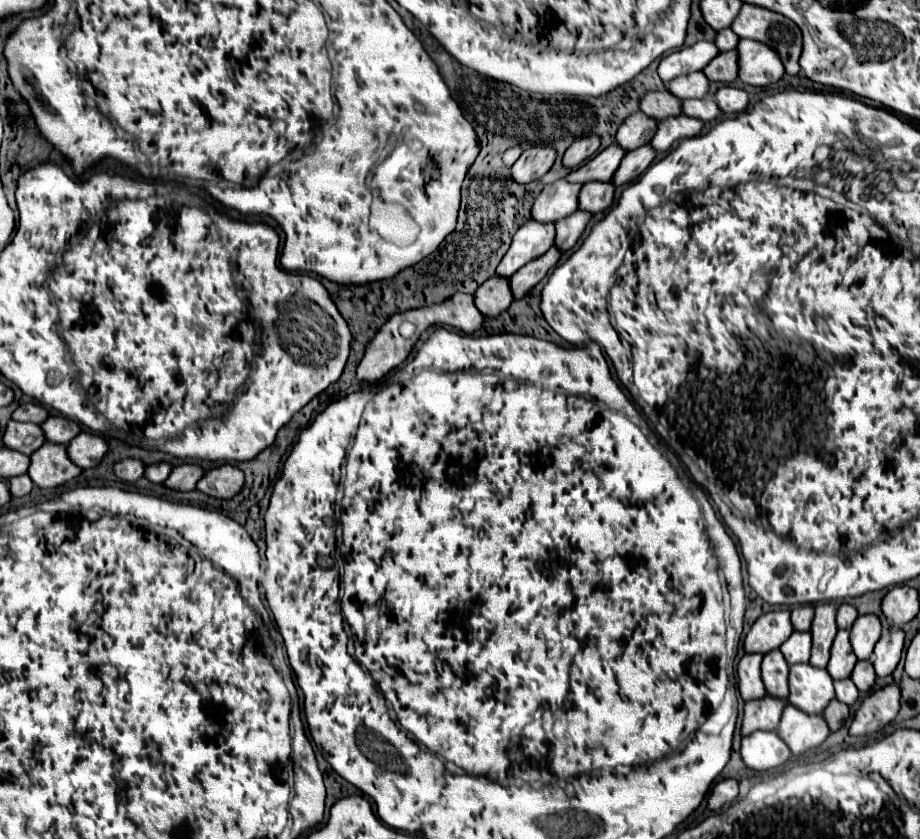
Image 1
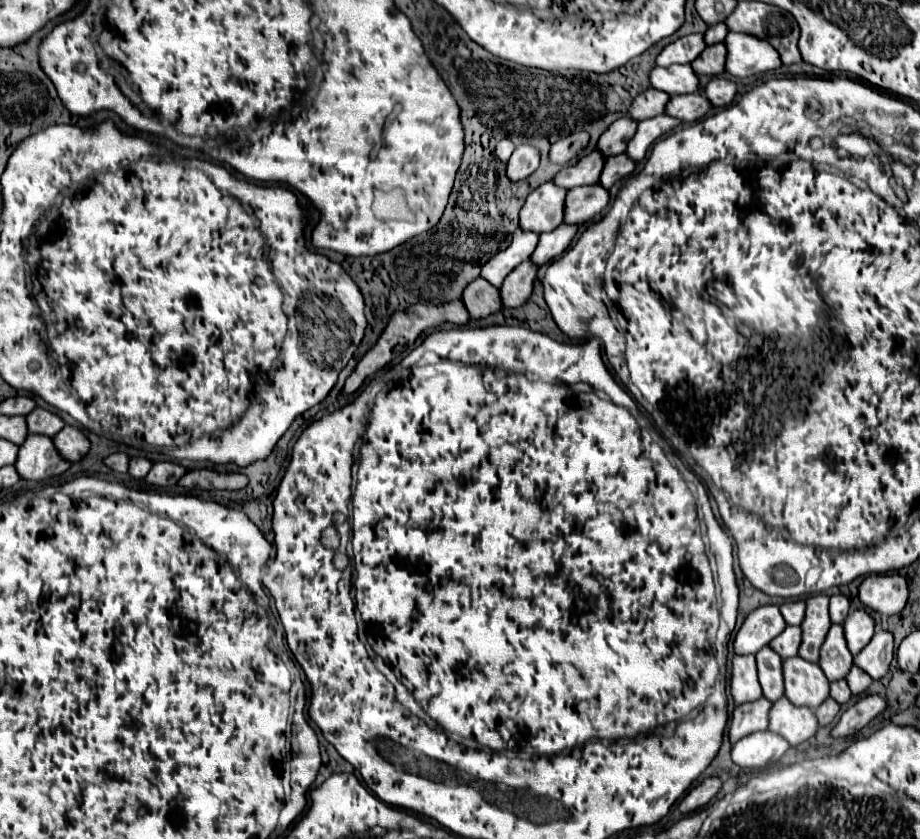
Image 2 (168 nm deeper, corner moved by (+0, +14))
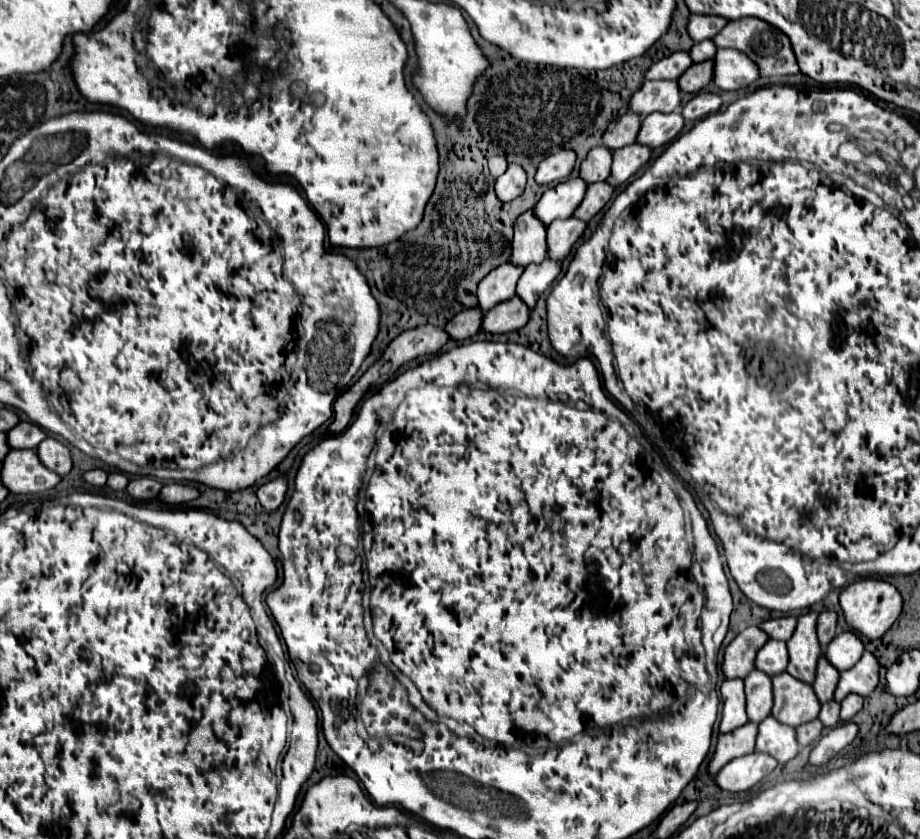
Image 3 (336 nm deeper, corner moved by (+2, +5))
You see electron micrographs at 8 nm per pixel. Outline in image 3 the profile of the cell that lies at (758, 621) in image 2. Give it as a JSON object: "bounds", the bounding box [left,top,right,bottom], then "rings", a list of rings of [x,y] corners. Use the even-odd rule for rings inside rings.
{"bounds":[722,625,770,679],"rings":[[[756,625],[744,629],[726,647],[724,661],[722,661],[722,673],[728,679],[734,679],[734,677],[740,677],[742,679],[742,677],[746,677],[754,669],[756,653],[760,651],[760,647],[764,647],[768,643],[768,639],[770,639],[768,633],[762,631]]]}

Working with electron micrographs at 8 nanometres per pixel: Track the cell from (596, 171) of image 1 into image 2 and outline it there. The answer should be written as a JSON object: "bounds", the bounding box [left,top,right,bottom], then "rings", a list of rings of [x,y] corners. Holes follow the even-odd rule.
{"bounds":[554,150,604,190],"rings":[[[598,150],[590,152],[588,156],[584,156],[582,160],[578,160],[576,164],[564,166],[556,176],[554,176],[554,184],[562,186],[566,190],[572,190],[574,186],[592,186],[598,182],[600,172],[604,166],[604,158]]]}

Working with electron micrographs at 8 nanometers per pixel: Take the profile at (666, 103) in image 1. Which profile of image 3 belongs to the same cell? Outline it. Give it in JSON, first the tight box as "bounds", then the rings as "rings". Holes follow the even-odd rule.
{"bounds":[604,113,642,151],"rings":[[[624,113],[622,117],[614,119],[610,125],[608,125],[608,131],[604,131],[604,145],[612,151],[620,149],[620,147],[626,147],[630,143],[636,141],[638,133],[640,133],[640,127],[642,127],[642,117],[636,115],[636,113]]]}

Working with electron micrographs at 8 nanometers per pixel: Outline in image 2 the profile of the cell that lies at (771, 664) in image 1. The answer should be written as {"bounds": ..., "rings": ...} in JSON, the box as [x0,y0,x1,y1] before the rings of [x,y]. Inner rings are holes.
{"bounds":[756,646,784,702],"rings":[[[768,646],[756,654],[758,680],[762,686],[762,696],[770,702],[776,702],[784,696],[782,690],[782,658]]]}

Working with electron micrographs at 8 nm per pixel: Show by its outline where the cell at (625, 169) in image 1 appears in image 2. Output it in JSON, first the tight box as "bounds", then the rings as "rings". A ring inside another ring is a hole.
{"bounds":[600,154,634,190],"rings":[[[620,154],[620,156],[614,156],[614,158],[608,158],[608,162],[604,164],[604,170],[600,174],[600,186],[610,190],[610,186],[614,182],[618,182],[620,178],[628,176],[632,170],[634,170],[634,160],[630,160],[626,154]]]}

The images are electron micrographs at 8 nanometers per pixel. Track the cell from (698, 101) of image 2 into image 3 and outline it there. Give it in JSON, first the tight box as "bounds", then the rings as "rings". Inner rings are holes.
{"bounds":[638,111,684,147],"rings":[[[680,111],[674,113],[652,113],[642,121],[642,129],[638,135],[638,143],[644,143],[648,147],[660,147],[664,143],[670,143],[684,127],[684,117]]]}

